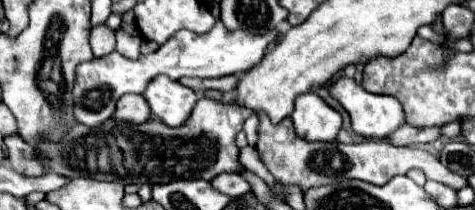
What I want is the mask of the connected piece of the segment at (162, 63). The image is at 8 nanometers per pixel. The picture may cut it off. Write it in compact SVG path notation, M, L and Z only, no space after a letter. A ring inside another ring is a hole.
M217 19L215 27L203 35L191 33L191 31L177 31L165 45L161 45L155 53L141 55L137 59L127 59L121 53L113 51L107 57L93 59L87 63L77 65L75 73L75 85L73 85L73 115L77 123L83 123L87 127L97 127L97 123L103 123L109 119L115 111L115 103L125 93L141 93L145 91L145 83L157 75L167 75L175 81L181 77L199 77L199 79L215 79L225 75L237 75L241 71L247 71L255 67L267 53L267 49L277 41L279 31L273 29L263 35L255 35L243 29L229 31L223 27L221 19Z

